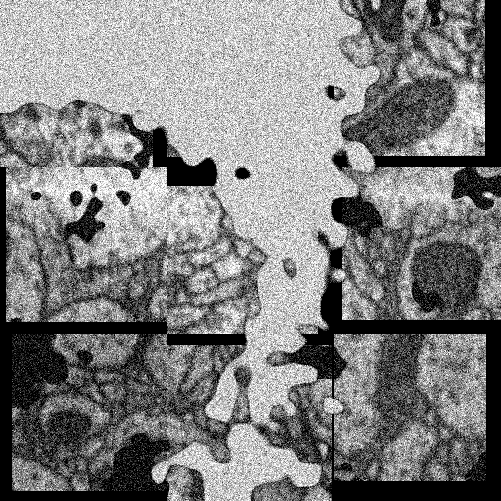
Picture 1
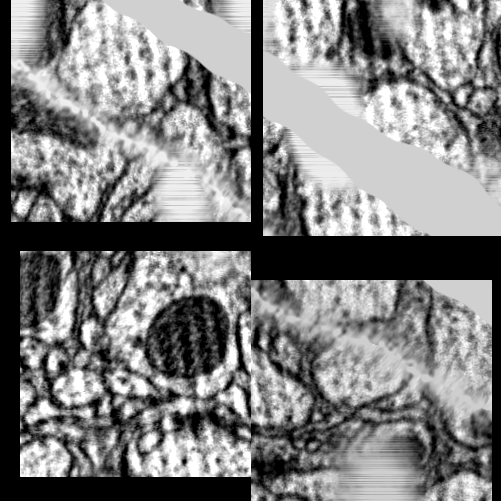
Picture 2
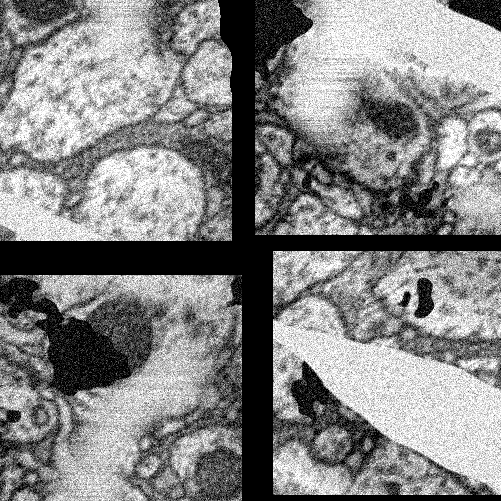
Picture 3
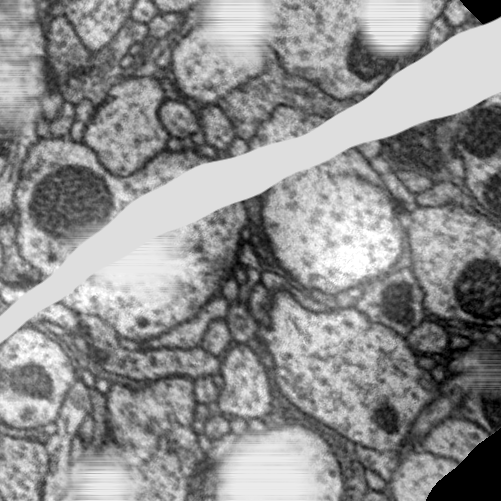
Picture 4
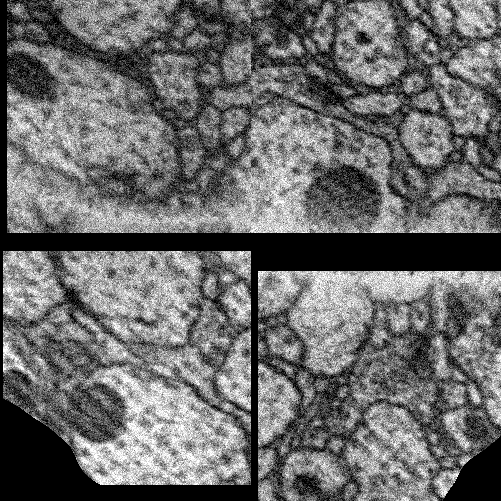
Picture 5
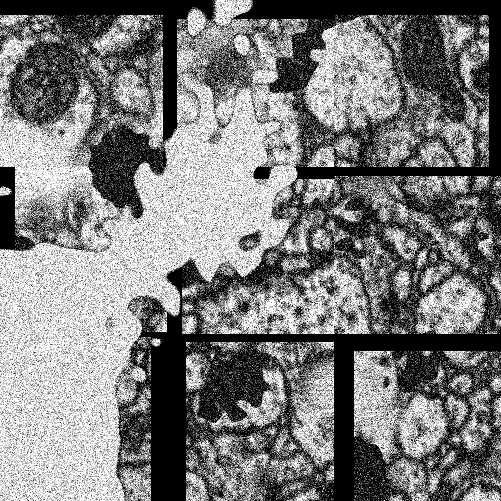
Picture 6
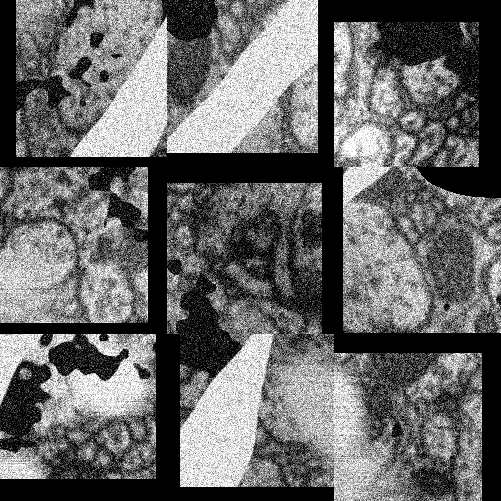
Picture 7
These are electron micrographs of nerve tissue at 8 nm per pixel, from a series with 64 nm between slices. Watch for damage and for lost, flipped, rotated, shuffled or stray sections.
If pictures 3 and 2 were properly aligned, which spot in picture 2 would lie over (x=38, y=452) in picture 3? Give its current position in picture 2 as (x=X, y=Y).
(x=113, y=461)

